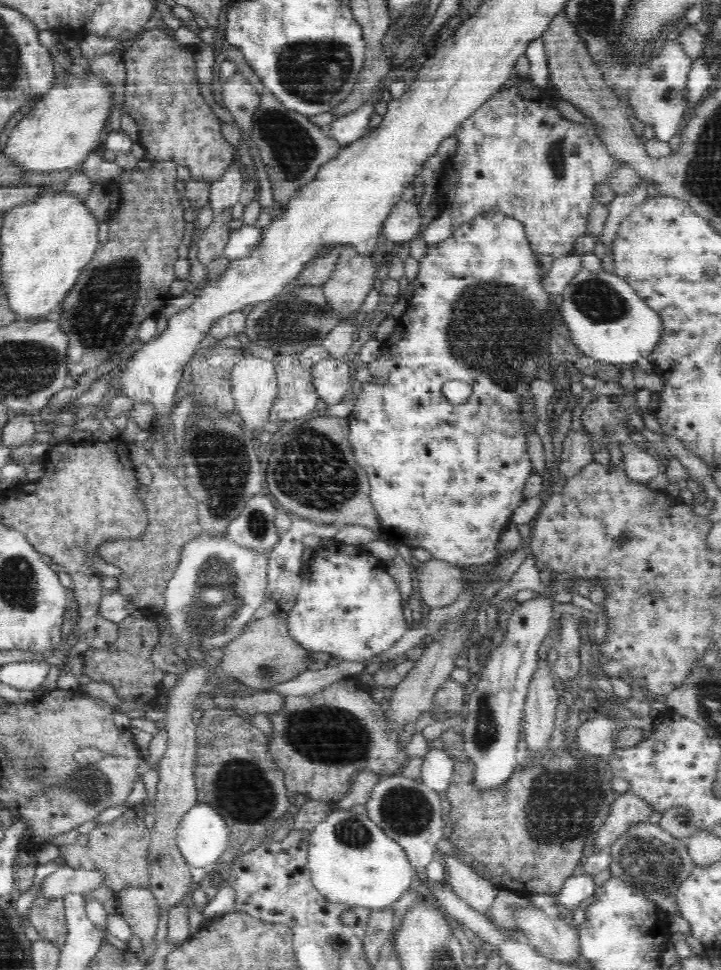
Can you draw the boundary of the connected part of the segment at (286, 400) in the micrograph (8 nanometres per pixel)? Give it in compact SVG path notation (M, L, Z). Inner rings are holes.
M321 344L308 345L307 348L299 352L286 355L278 354L274 357L273 363L279 391L270 412L270 422L306 420L308 414L315 410L319 398L316 387L312 383L312 368L321 360L328 358L330 356Z

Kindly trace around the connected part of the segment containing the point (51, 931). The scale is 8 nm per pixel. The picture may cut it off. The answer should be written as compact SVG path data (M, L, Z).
M38 889L26 916L27 922L38 931L39 938L62 948L67 934L64 898L46 899Z

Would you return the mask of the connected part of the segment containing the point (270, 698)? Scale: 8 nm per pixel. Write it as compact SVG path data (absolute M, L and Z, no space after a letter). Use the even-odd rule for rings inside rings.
M213 691L212 694L216 707L230 710L237 715L240 712L270 714L282 710L284 704L284 696L271 691L262 691L248 696L238 695L234 698L230 694L221 695Z

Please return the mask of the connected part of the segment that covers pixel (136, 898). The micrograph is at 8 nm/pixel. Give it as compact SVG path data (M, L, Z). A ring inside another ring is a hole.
M130 886L124 888L117 896L117 914L123 916L132 929L133 934L139 936L143 948L154 952L160 942L154 939L160 922L160 907L149 888Z

